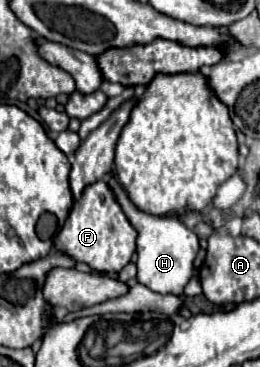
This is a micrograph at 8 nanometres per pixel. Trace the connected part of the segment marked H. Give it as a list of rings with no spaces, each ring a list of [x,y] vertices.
[[[109,176],[109,186],[113,188],[123,212],[127,214],[127,218],[131,220],[131,224],[139,232],[139,236],[137,236],[137,254],[139,254],[139,258],[137,258],[137,280],[141,284],[145,284],[147,288],[151,288],[153,292],[159,292],[159,294],[183,294],[185,284],[195,274],[193,260],[195,260],[197,250],[199,250],[199,238],[195,236],[195,232],[189,230],[187,226],[183,226],[173,216],[153,216],[153,214],[145,214],[145,212],[137,210],[127,200],[119,182],[111,176]]]

